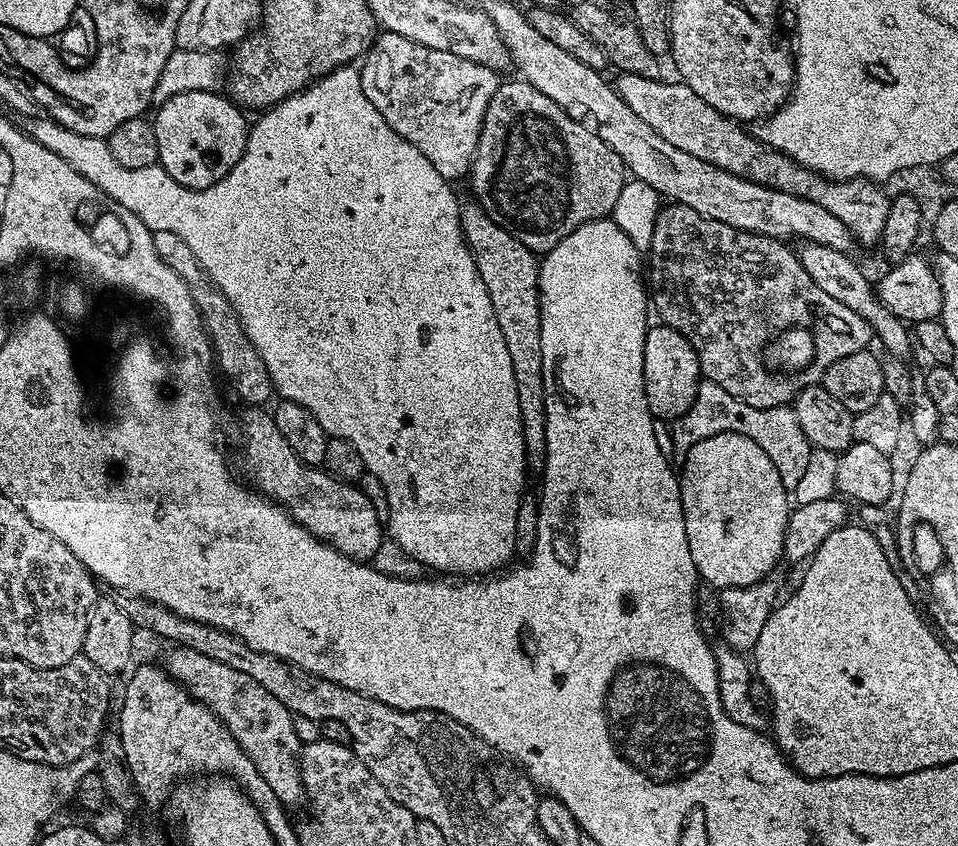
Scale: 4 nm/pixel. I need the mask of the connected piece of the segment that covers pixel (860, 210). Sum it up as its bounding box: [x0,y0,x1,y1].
[614,72,890,245]

